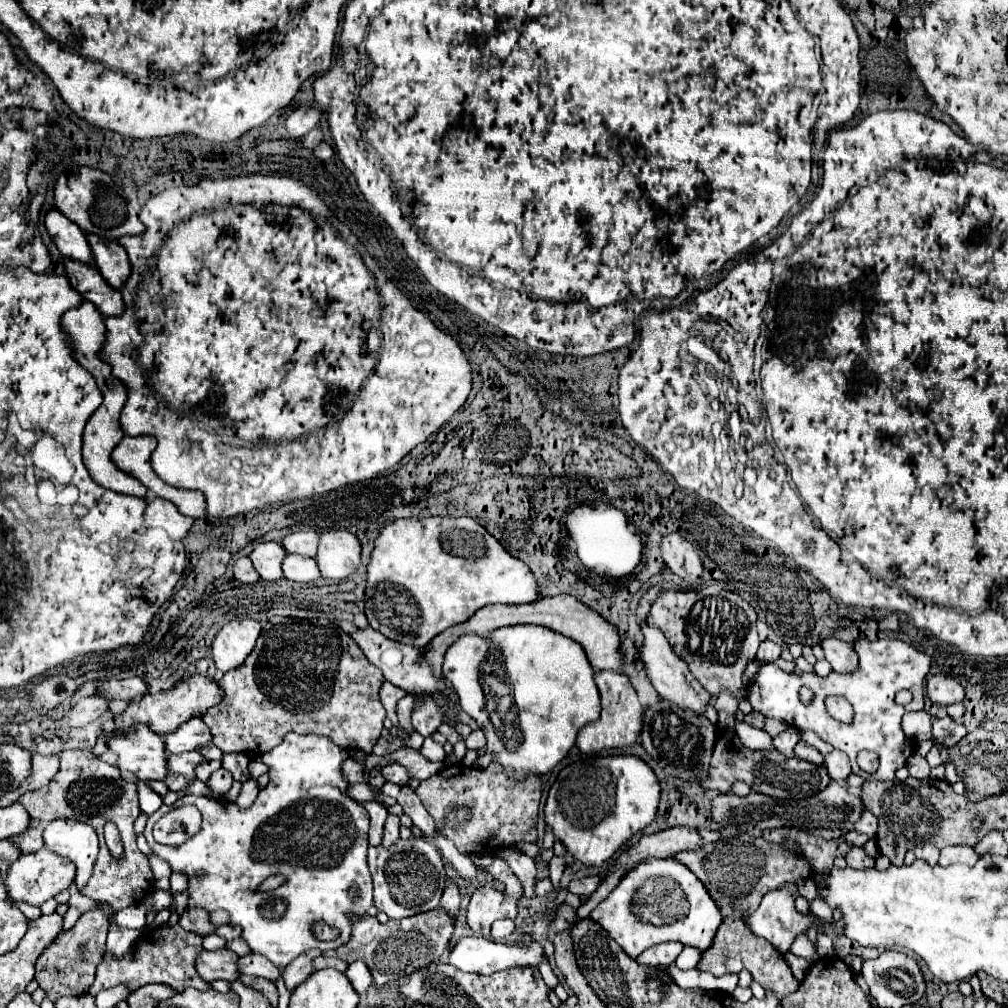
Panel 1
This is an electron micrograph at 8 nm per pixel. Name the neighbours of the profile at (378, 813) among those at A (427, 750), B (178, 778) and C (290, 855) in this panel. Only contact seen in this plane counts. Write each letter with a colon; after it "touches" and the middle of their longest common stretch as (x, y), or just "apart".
A: apart
B: apart
C: touches (368, 822)

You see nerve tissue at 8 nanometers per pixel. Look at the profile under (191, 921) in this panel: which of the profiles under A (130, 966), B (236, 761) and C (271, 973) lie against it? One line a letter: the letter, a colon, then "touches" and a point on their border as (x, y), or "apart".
A: touches (189, 930)
B: apart
C: apart

